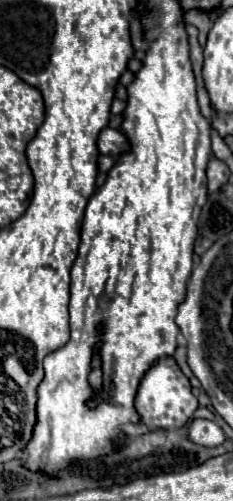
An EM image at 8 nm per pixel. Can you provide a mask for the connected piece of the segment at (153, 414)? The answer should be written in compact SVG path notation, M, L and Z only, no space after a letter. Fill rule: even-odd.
M160 359L144 377L136 395L136 411L142 415L144 425L152 427L182 427L186 425L188 419L192 419L194 411L198 409L198 401L192 395L190 381L186 375L180 371L176 361L170 359Z

